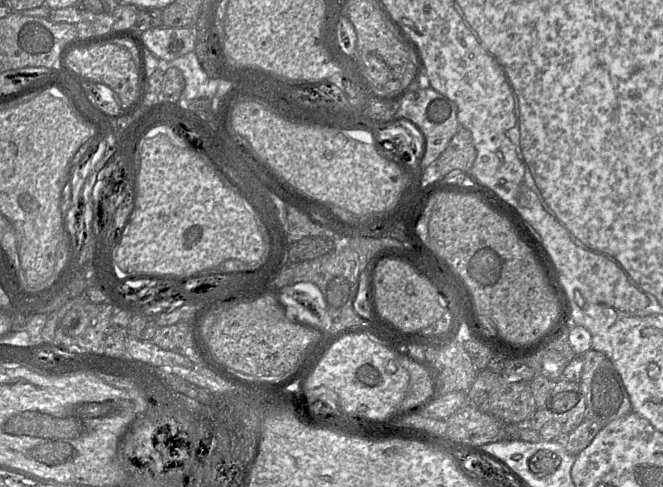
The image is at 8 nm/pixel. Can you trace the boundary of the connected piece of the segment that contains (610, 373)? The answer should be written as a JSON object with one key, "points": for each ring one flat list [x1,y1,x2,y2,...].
{"points":[[590,349,577,357,581,357,583,360,583,370,579,383,585,398,585,419,605,426,632,412,628,393,612,362,602,352,594,349]]}

